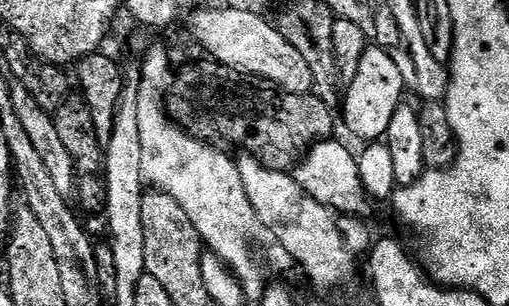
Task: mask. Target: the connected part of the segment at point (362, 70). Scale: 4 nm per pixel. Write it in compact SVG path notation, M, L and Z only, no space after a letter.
M376 45L366 46L363 53L363 61L359 63L359 73L355 73L353 79L348 80L347 87L349 92L344 92L343 103L345 99L345 123L349 126L349 131L353 135L358 135L364 141L381 141L384 140L387 129L391 125L391 117L395 117L395 109L403 102L403 96L407 88L403 81L403 76L399 74L399 68L395 66L395 61L383 50Z

